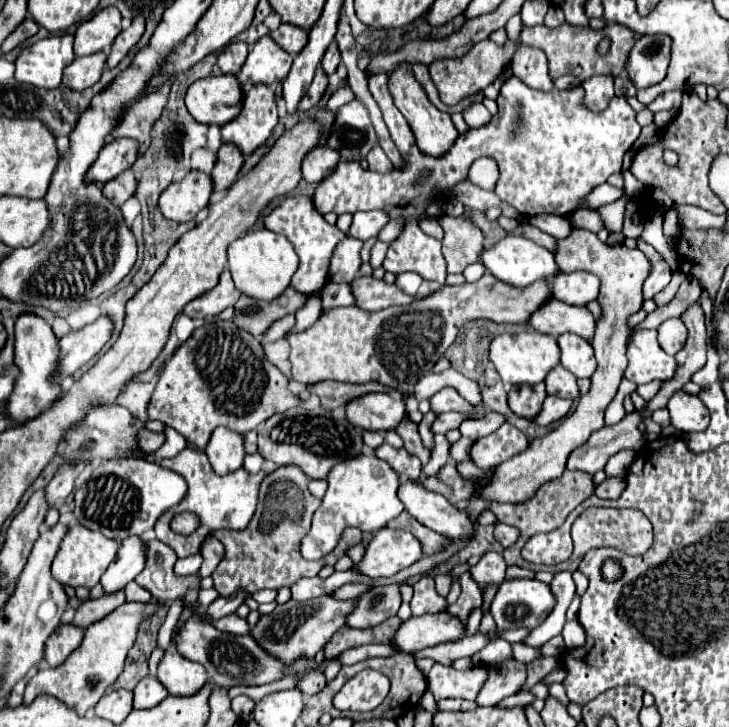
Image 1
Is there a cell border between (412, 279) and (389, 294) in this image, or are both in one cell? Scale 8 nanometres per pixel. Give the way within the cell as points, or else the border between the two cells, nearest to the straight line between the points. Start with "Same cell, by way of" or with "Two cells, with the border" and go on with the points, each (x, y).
Two cells, with the border (395, 284), (398, 284), (398, 287), (401, 287), (407, 294), (414, 296), (418, 293)

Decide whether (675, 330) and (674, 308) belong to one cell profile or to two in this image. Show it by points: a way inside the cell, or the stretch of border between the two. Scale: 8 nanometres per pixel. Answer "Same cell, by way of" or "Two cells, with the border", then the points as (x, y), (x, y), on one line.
Two cells, with the border (657, 330), (657, 328), (664, 321), (667, 321), (668, 319), (674, 317), (681, 318)

